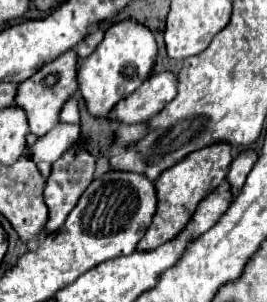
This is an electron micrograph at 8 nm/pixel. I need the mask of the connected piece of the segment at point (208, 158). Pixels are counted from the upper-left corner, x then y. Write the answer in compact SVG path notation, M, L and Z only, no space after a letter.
M220 141L220 143L214 143L210 147L190 153L186 159L162 171L162 175L156 179L158 213L154 215L154 225L150 225L144 239L138 243L138 251L156 249L158 245L174 239L186 227L186 223L196 211L196 205L202 201L202 197L226 179L230 163L232 163L232 145Z

